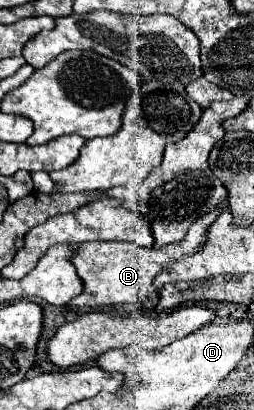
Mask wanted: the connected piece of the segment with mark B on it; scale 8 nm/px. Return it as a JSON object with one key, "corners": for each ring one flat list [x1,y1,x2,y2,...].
{"corners":[[220,211,206,213,206,217,198,219,186,233,186,237,178,243,164,245,162,249,142,249,134,243,124,241,94,241,94,243,80,243,74,249,74,255,70,257,72,265,76,267,78,277,84,285,84,295,92,297,90,307,102,307,102,305,136,305,138,311,152,311,158,303,158,293,152,285,154,275,158,275,158,269,170,261,178,261,186,255,194,255,206,241,204,233,212,225]]}

